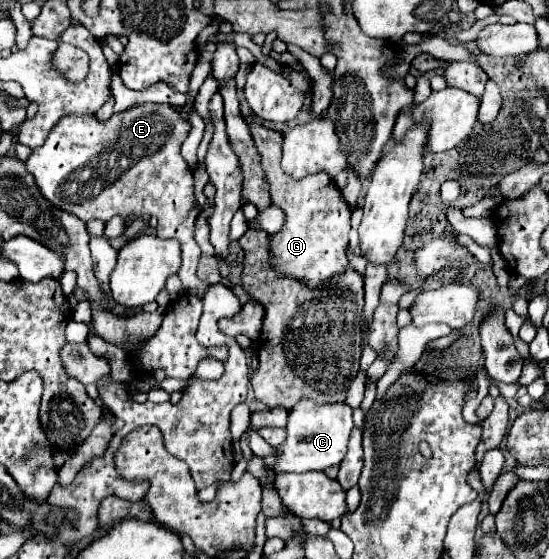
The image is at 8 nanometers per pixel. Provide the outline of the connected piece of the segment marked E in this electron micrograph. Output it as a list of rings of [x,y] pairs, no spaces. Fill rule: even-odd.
[[[143,103],[129,107],[121,113],[113,113],[107,123],[101,123],[95,115],[65,115],[57,127],[49,133],[49,139],[25,161],[29,173],[33,173],[37,187],[57,209],[69,211],[77,215],[81,221],[101,219],[109,221],[113,215],[119,215],[123,221],[129,217],[141,219],[145,215],[159,219],[159,237],[161,239],[179,239],[183,251],[183,263],[179,271],[179,279],[183,283],[185,293],[205,295],[209,285],[197,277],[197,263],[201,257],[201,249],[193,239],[195,219],[201,207],[193,195],[193,173],[189,165],[181,157],[181,143],[191,131],[191,123],[181,119],[179,111],[169,103]]]

